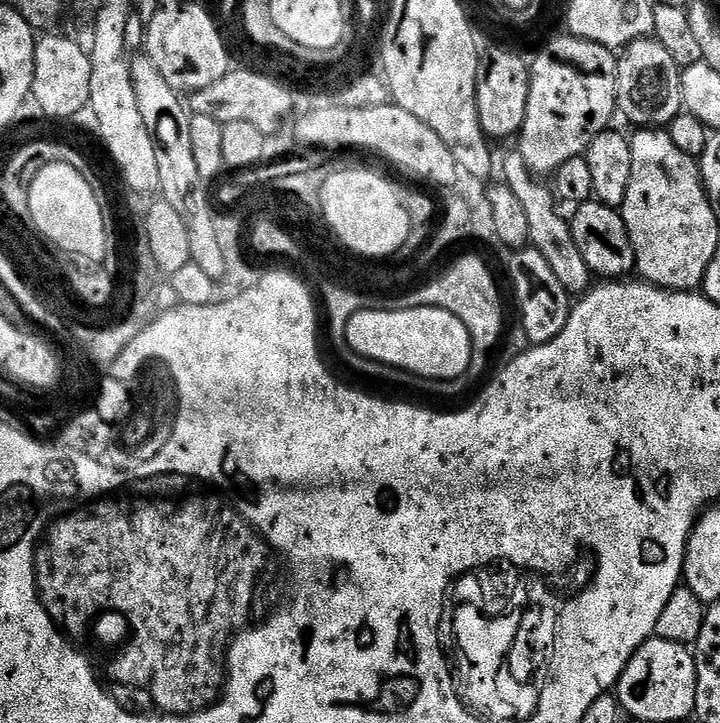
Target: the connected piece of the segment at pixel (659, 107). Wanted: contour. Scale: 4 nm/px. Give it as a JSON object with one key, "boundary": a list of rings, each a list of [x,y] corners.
{"boundary":[[[655,38],[635,40],[619,53],[616,62],[616,110],[622,117],[625,116],[630,123],[636,124],[640,130],[664,130],[672,123],[674,117],[681,115],[680,103],[680,65],[674,62],[670,50],[662,46]]]}

